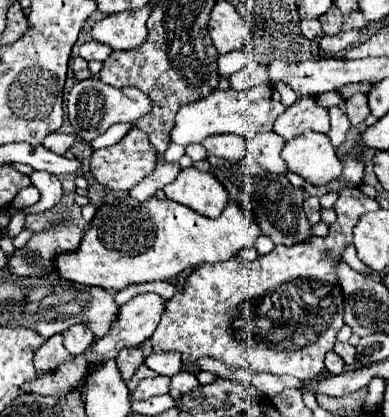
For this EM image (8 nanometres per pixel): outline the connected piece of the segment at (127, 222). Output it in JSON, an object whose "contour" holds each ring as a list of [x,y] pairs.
{"contour":[[[127,196],[113,204],[101,204],[81,238],[81,246],[55,258],[57,266],[53,274],[69,282],[117,292],[129,284],[175,278],[197,264],[225,262],[225,258],[235,256],[241,248],[253,244],[257,236],[261,236],[259,226],[251,222],[237,204],[239,202],[229,202],[215,220],[167,198],[159,200],[157,196],[145,202]]]}

